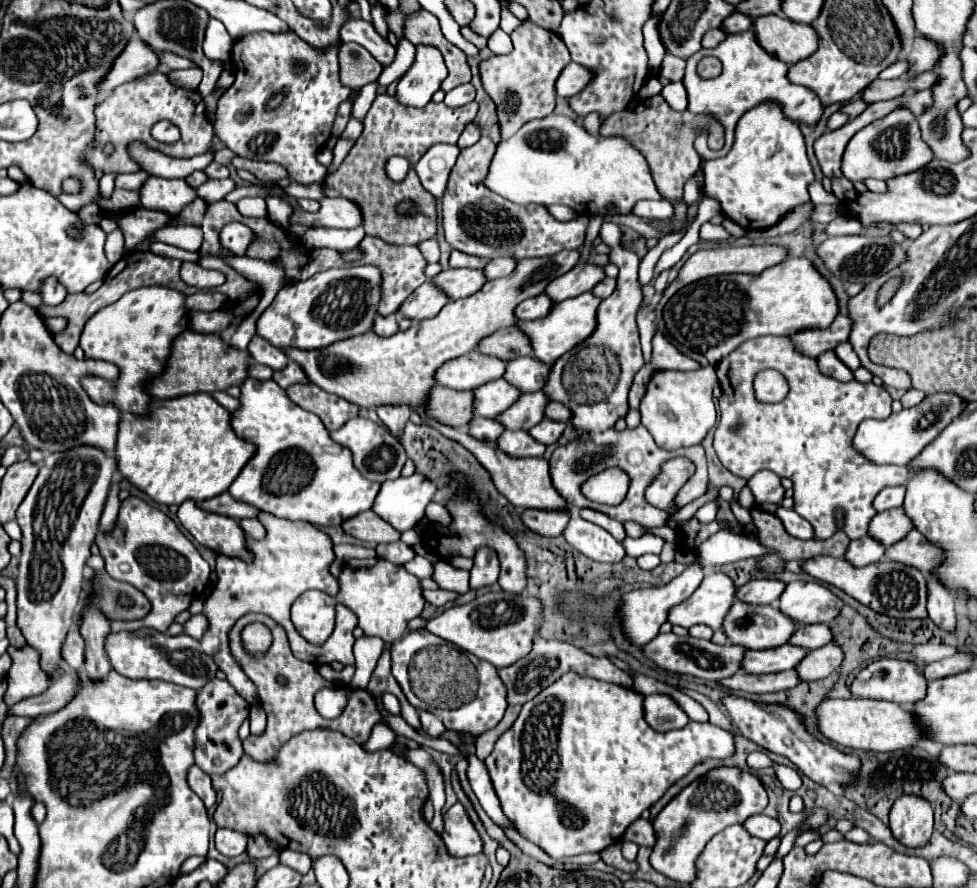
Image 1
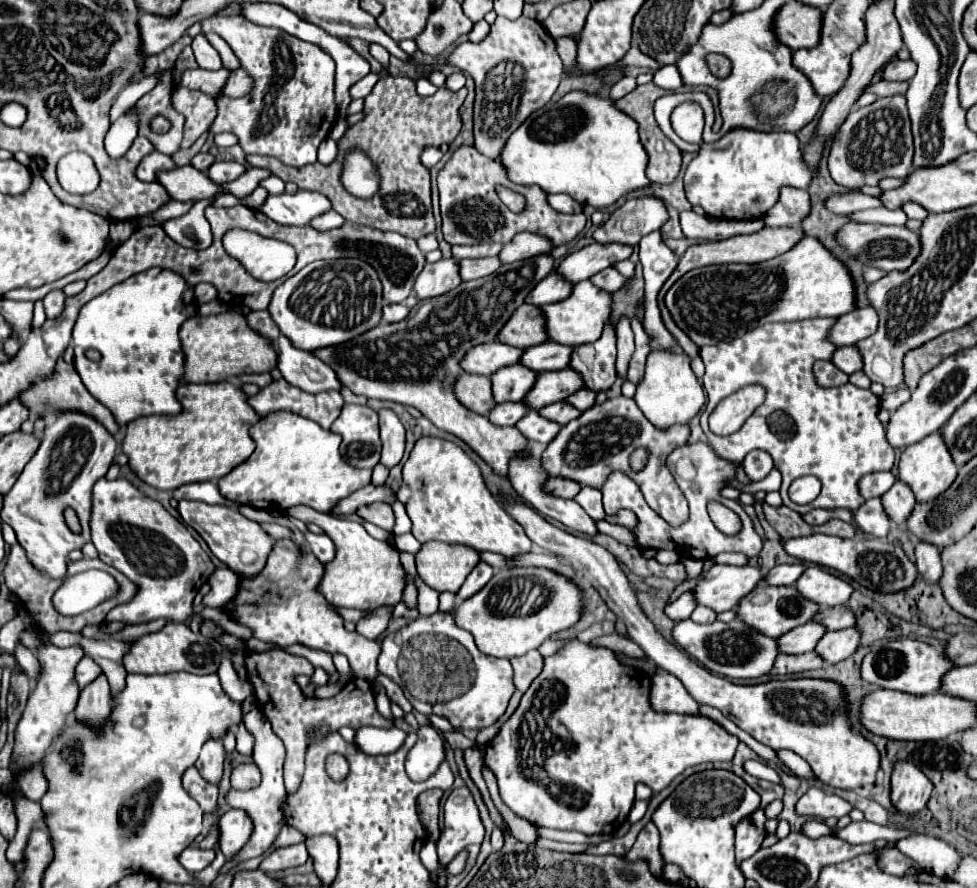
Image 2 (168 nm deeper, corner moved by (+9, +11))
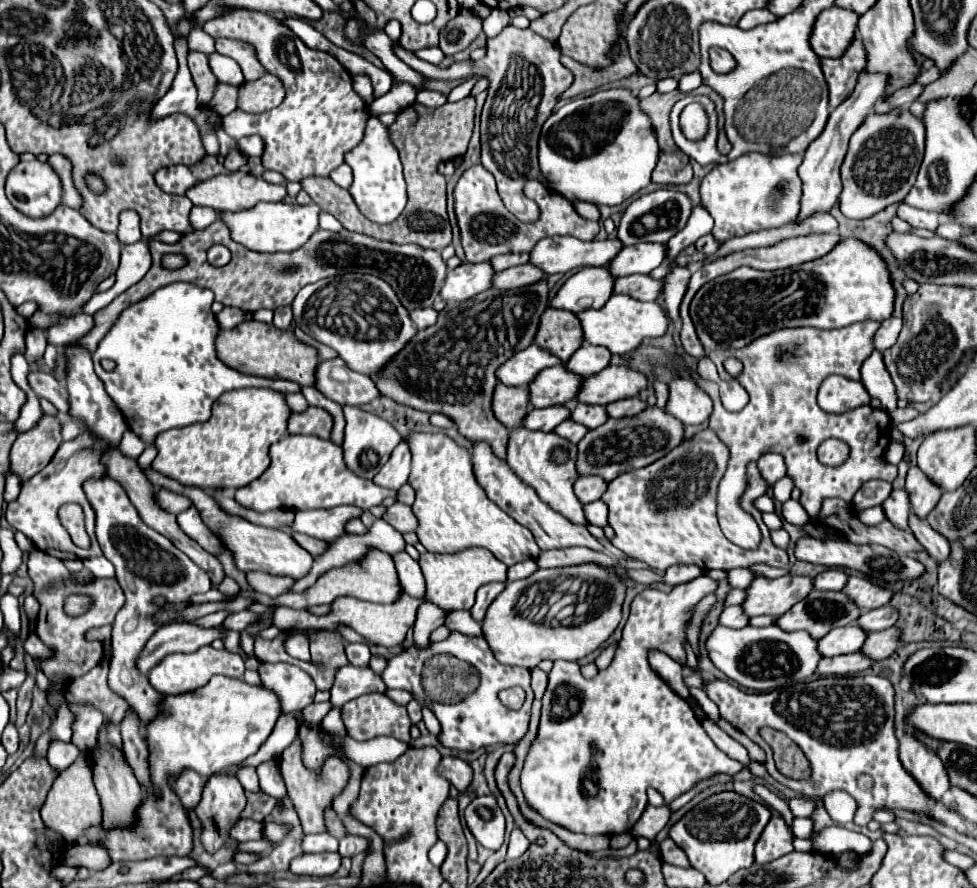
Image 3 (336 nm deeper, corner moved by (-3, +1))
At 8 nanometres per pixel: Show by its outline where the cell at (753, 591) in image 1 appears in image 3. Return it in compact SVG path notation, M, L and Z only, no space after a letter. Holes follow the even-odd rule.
M828 568L814 578L814 588L816 590L844 590L846 582L848 582L848 574L844 570Z

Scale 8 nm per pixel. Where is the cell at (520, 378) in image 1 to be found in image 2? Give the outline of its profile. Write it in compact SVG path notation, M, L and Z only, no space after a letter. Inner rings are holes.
M544 342L544 344L536 344L532 348L526 348L518 362L524 364L526 368L532 368L534 372L564 370L570 362L570 352L572 352L572 346Z

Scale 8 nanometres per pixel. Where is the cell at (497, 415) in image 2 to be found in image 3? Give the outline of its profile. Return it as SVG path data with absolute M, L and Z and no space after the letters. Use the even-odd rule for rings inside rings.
M550 406L550 408L532 408L528 416L524 418L524 426L530 430L544 430L552 432L560 422L570 418L570 408L568 406Z

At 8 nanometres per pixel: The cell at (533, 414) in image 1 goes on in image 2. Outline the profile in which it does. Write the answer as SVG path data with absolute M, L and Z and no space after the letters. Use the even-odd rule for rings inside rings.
M570 368L558 372L540 372L536 376L536 384L532 386L532 392L528 392L528 396L524 396L522 402L528 404L528 410L538 412L548 404L562 402L566 396L570 396L580 388L582 388L582 380Z

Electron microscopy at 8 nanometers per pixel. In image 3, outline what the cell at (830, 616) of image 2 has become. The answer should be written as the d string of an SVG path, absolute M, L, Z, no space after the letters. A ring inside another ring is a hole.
M888 604L888 606L876 608L876 610L864 612L864 614L858 618L858 624L860 624L866 632L876 632L876 630L884 630L884 628L894 626L894 624L898 622L898 618L900 618L898 610Z

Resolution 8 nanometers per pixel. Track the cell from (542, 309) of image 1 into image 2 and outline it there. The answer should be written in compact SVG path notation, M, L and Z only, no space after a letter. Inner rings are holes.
M552 272L540 284L536 284L536 288L524 298L524 302L536 304L536 306L552 304L552 302L564 300L564 296L568 296L570 290L572 290L572 284L566 282L564 278L560 278L556 272Z

